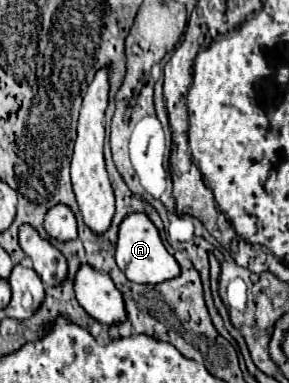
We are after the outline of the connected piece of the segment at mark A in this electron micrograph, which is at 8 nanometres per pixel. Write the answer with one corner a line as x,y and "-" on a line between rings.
129,213
117,227
117,243
115,243
115,259
117,267
127,275
129,281
135,283
163,283
179,275
177,261
161,243
157,227
145,213

